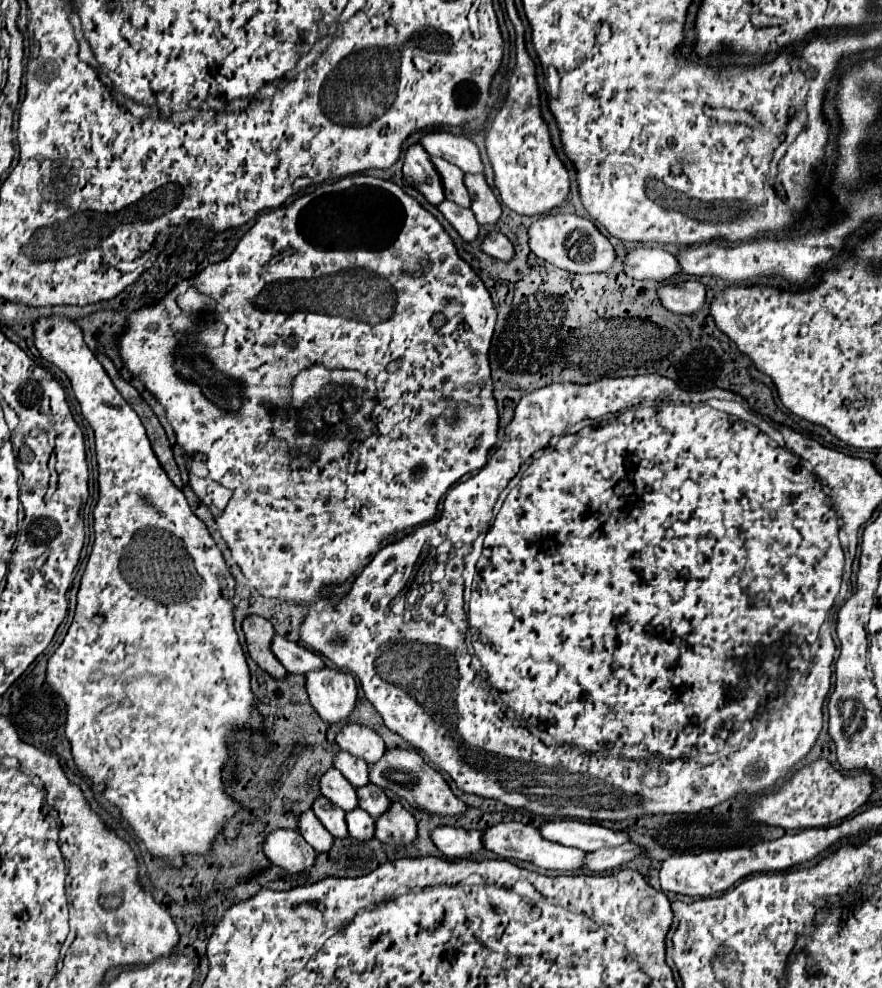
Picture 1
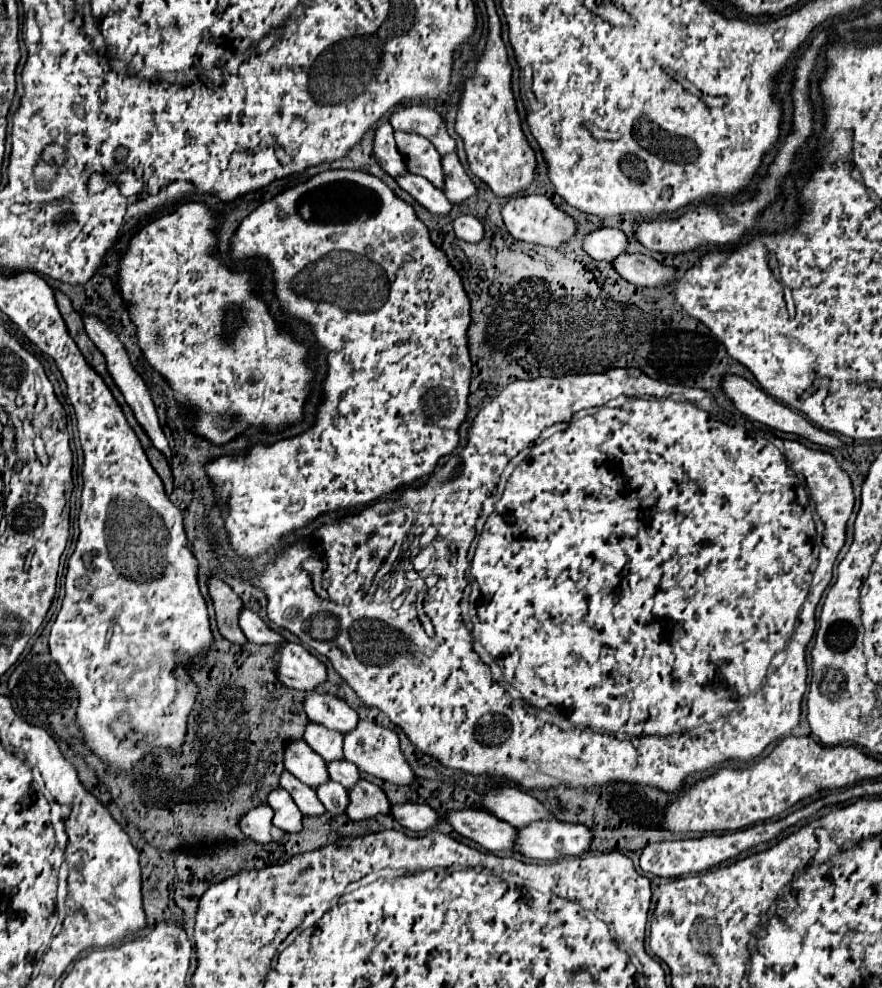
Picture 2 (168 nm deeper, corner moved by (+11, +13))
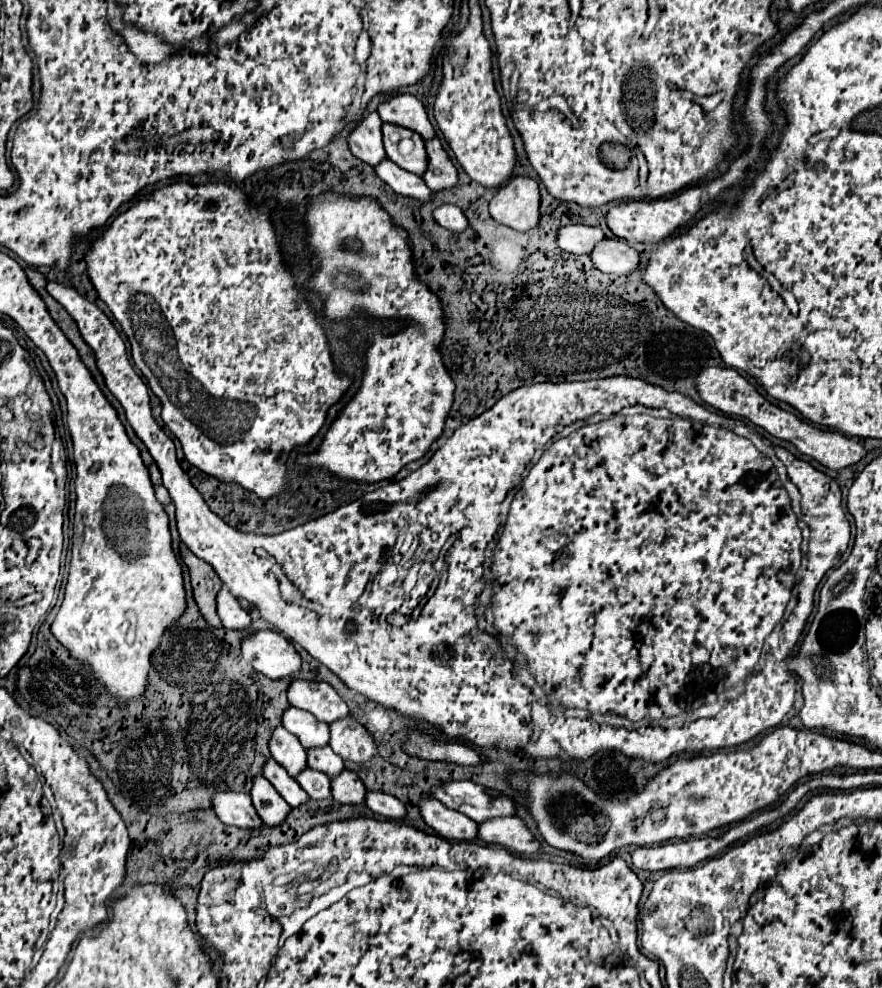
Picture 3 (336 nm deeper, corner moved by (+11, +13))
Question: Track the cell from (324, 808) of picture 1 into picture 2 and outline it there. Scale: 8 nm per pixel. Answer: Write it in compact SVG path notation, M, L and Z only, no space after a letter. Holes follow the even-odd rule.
M289 771L281 773L279 785L293 797L295 805L299 807L299 811L303 815L317 815L317 813L325 813L325 807L321 805L321 801L317 801L317 793L315 789L311 789L309 785L297 781Z

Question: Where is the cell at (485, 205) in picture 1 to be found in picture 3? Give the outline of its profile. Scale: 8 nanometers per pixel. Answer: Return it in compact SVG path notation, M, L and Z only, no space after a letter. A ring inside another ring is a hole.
M435 137L431 141L425 141L425 147L427 147L427 155L429 155L429 167L423 175L427 187L435 193L453 189L459 183L459 173L457 173L453 161L449 159L447 151L443 149L441 141Z

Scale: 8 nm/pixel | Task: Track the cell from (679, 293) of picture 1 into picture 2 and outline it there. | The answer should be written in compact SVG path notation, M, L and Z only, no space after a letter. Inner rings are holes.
M621 253L619 257L611 261L611 265L623 279L627 279L633 285L641 285L641 287L661 285L673 279L675 275L673 267L665 267L657 263L653 257L639 255L639 253L633 253L633 255Z

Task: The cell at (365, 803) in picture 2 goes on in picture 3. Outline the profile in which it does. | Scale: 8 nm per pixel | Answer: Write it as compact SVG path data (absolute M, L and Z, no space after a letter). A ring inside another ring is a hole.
M347 769L331 779L331 791L333 791L333 799L341 805L359 805L365 801L367 795L363 781L353 771Z

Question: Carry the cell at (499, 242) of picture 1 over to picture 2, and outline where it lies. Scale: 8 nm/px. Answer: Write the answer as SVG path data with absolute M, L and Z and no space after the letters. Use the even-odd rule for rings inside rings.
M459 215L453 219L453 231L459 239L463 241L469 241L469 243L477 243L481 241L481 235L485 233L483 231L483 225L477 217L473 215Z

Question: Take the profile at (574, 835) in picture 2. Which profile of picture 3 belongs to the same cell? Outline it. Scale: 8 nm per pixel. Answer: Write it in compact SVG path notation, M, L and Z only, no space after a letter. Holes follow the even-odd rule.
M497 817L485 823L479 823L479 839L485 843L501 845L509 851L521 855L535 855L541 851L539 841L533 837L529 827L519 817Z

